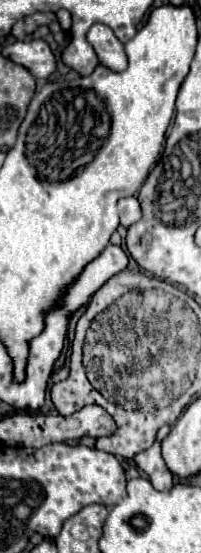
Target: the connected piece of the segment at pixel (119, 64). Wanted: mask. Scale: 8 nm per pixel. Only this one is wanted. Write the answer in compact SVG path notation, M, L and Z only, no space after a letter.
M94 24L88 32L88 42L98 54L98 60L104 68L110 68L112 72L122 72L126 68L128 62L126 62L124 44L106 24Z

